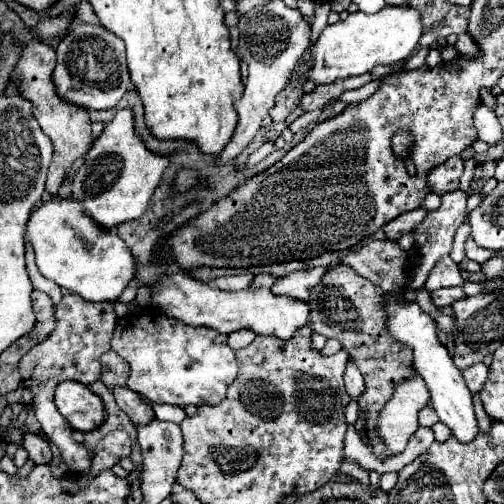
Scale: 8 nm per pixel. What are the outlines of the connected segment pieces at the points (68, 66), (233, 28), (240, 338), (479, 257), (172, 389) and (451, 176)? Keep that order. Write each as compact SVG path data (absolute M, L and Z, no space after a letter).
M75 20L57 48L57 66L53 80L61 98L87 110L113 108L129 90L129 70L125 62L125 44L103 26L91 26Z
M228 12L225 15L225 23L226 26L229 28L230 35L231 35L231 48L236 51L238 46L238 38L239 38L239 31L238 31L238 16L236 12Z
M233 332L229 336L229 346L235 348L235 350L239 350L243 346L249 346L253 342L253 338L255 338L253 332Z
M471 236L465 242L465 254L467 254L467 258L471 258L471 260L475 260L479 264L485 264L489 258L493 258L493 252L479 248Z
M159 314L121 318L111 338L111 350L131 366L127 388L153 404L175 404L181 408L189 404L219 404L229 384L237 378L237 360L227 346L227 336L211 332L211 328L191 328Z
M451 156L451 160L437 166L435 170L431 170L431 174L429 174L431 192L441 194L441 196L447 192L455 192L459 188L461 174L463 174L463 158Z

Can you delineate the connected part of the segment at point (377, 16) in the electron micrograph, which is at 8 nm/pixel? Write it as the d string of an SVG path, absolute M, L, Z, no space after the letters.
M385 6L383 10L375 12L375 14L363 14L363 12L353 12L349 14L345 20L339 20L337 24L327 26L317 44L311 46L311 54L315 60L315 66L311 68L307 80L315 80L317 84L331 84L335 80L343 80L349 76L359 76L365 72L371 72L377 64L395 64L405 60L417 46L419 36L423 32L421 26L421 12L415 8L407 8L407 6Z

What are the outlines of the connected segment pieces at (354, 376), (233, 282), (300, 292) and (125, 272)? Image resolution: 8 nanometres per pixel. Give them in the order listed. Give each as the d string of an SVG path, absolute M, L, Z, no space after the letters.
M349 362L347 372L345 372L345 388L347 388L347 394L349 394L353 400L359 402L359 398L361 398L361 394L363 394L363 390L365 390L365 380L363 380L359 368L357 368L353 362Z
M235 274L235 276L221 276L215 280L215 286L221 290L241 290L249 288L253 282L253 274Z
M319 266L319 268L309 268L309 270L293 272L293 274L285 276L285 278L279 278L277 284L271 290L279 292L281 296L295 296L297 300L307 302L311 290L317 286L317 282L323 280L327 270L329 270L327 266Z
M53 196L49 202L39 206L31 214L25 240L33 244L33 250L37 256L37 266L45 278L57 282L61 288L67 288L67 290L83 296L89 302L115 302L121 296L121 292L131 284L131 280L135 280L135 276L137 276L135 258L133 258L131 250L125 246L125 242L121 240L121 236L117 236L115 232L99 234L99 228L95 228L95 224L91 224L91 220L87 220L87 216L83 216L79 200L71 200L71 198L61 200L59 196Z

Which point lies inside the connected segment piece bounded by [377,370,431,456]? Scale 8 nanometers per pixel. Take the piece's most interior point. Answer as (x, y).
(397, 423)

